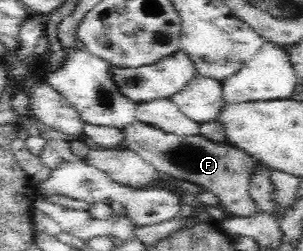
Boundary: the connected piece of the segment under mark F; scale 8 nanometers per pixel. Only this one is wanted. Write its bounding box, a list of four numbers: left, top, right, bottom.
[124,122,257,218]

